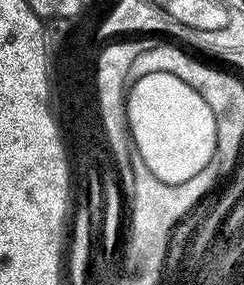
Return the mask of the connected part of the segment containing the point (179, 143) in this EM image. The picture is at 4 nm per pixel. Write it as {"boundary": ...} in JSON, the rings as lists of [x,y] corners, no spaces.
{"boundary":[[[146,75],[146,79],[135,82],[126,97],[127,126],[131,140],[135,143],[140,157],[144,160],[144,169],[153,173],[162,183],[184,185],[186,179],[194,179],[214,159],[218,143],[218,123],[216,113],[210,111],[210,103],[194,91],[182,79],[174,79],[174,75]]]}

